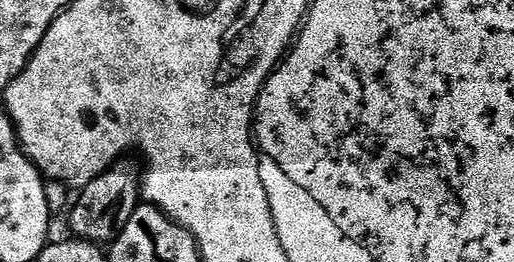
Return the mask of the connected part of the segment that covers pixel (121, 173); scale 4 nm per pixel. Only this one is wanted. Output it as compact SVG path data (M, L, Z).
M122 158L112 164L103 174L99 174L85 188L76 193L77 201L69 212L69 228L79 240L89 240L92 244L112 245L113 241L127 226L131 214L135 214L138 204L142 203L142 169L133 158Z

